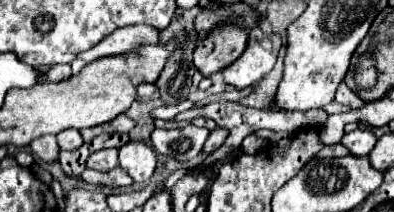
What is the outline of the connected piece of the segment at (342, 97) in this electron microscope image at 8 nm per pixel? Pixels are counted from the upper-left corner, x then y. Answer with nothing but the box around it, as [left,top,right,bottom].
[334,81,364,109]

